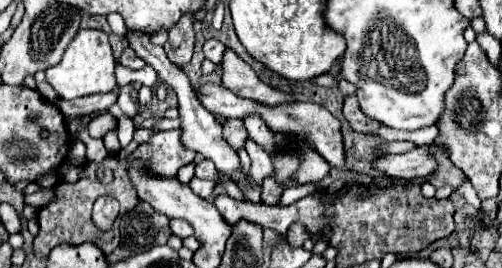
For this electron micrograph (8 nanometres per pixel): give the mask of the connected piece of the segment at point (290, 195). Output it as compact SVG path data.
M313 183L300 185L298 187L289 187L283 191L280 204L281 206L288 206L300 198L314 194L314 192L318 192L318 188Z

